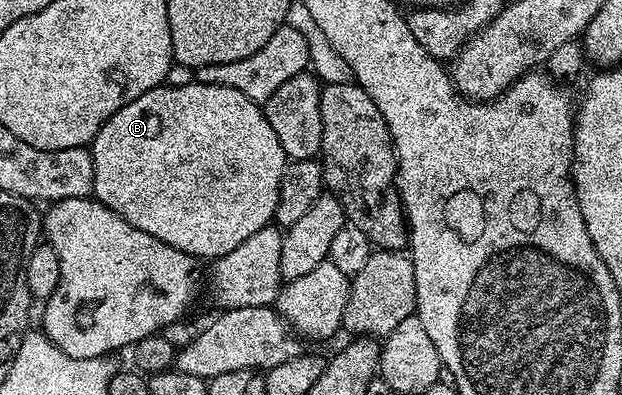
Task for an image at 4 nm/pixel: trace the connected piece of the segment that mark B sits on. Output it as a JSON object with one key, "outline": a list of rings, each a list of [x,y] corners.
{"outline":[[[174,84],[171,88],[159,86],[140,94],[132,102],[120,106],[104,126],[94,135],[89,145],[92,154],[92,166],[94,167],[94,194],[93,199],[99,200],[108,210],[120,214],[136,230],[144,230],[144,234],[152,234],[152,238],[160,238],[160,242],[168,242],[176,250],[195,258],[210,256],[217,258],[228,254],[228,250],[236,250],[244,238],[252,238],[261,233],[261,228],[266,223],[274,220],[274,211],[280,198],[280,182],[288,163],[288,157],[284,154],[284,146],[280,146],[280,138],[276,138],[276,130],[268,126],[268,118],[265,111],[252,98],[240,94],[240,90],[232,90],[228,86],[219,84]]]}

